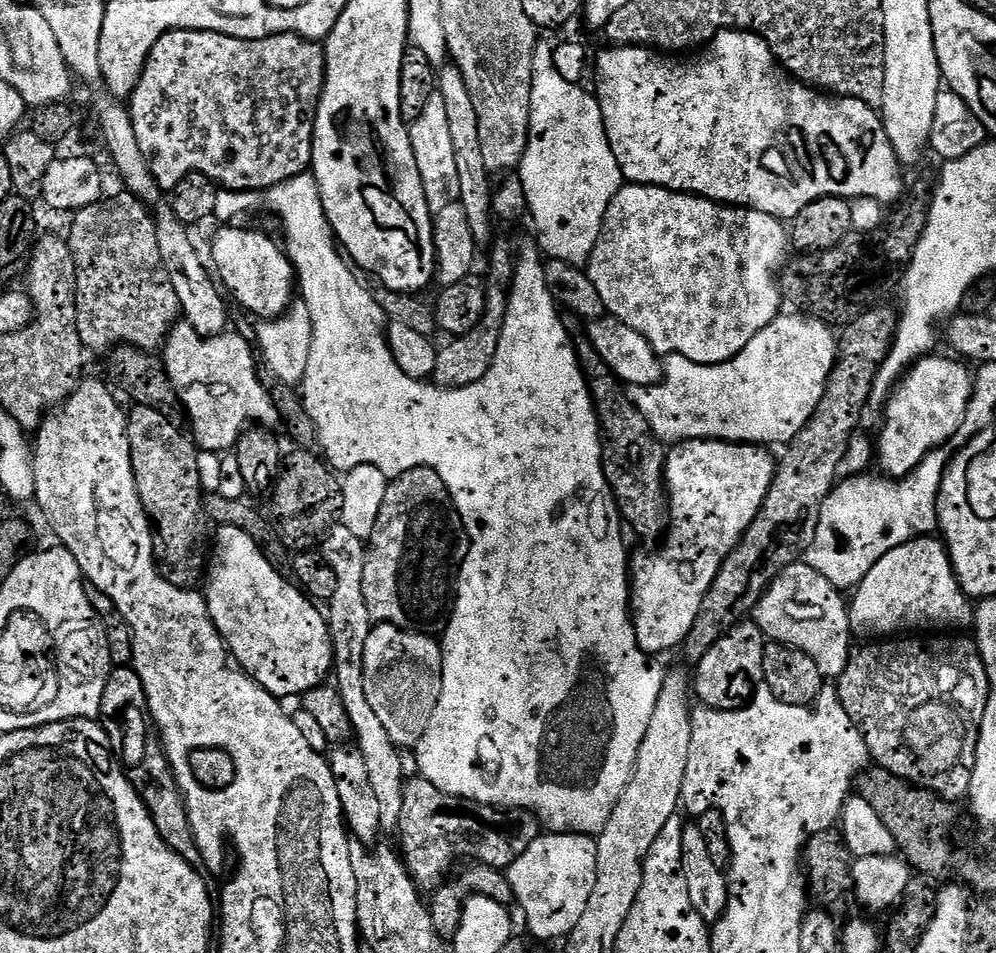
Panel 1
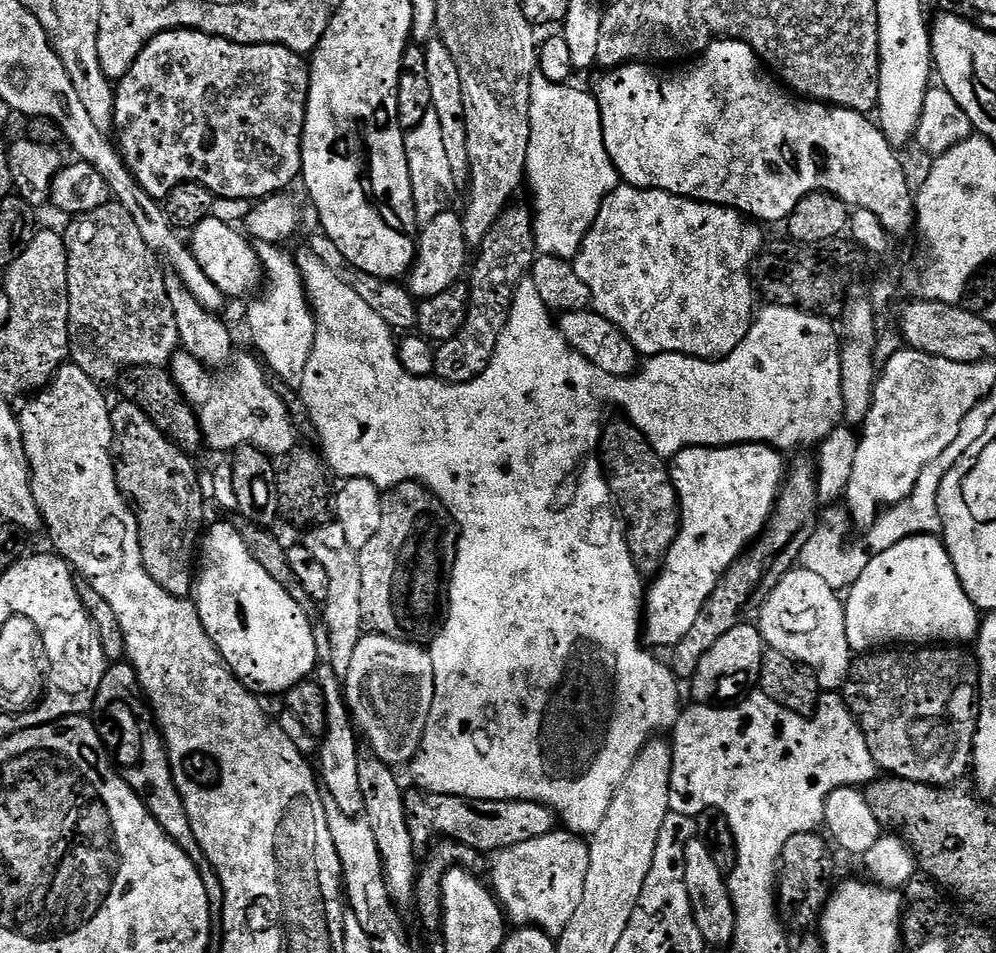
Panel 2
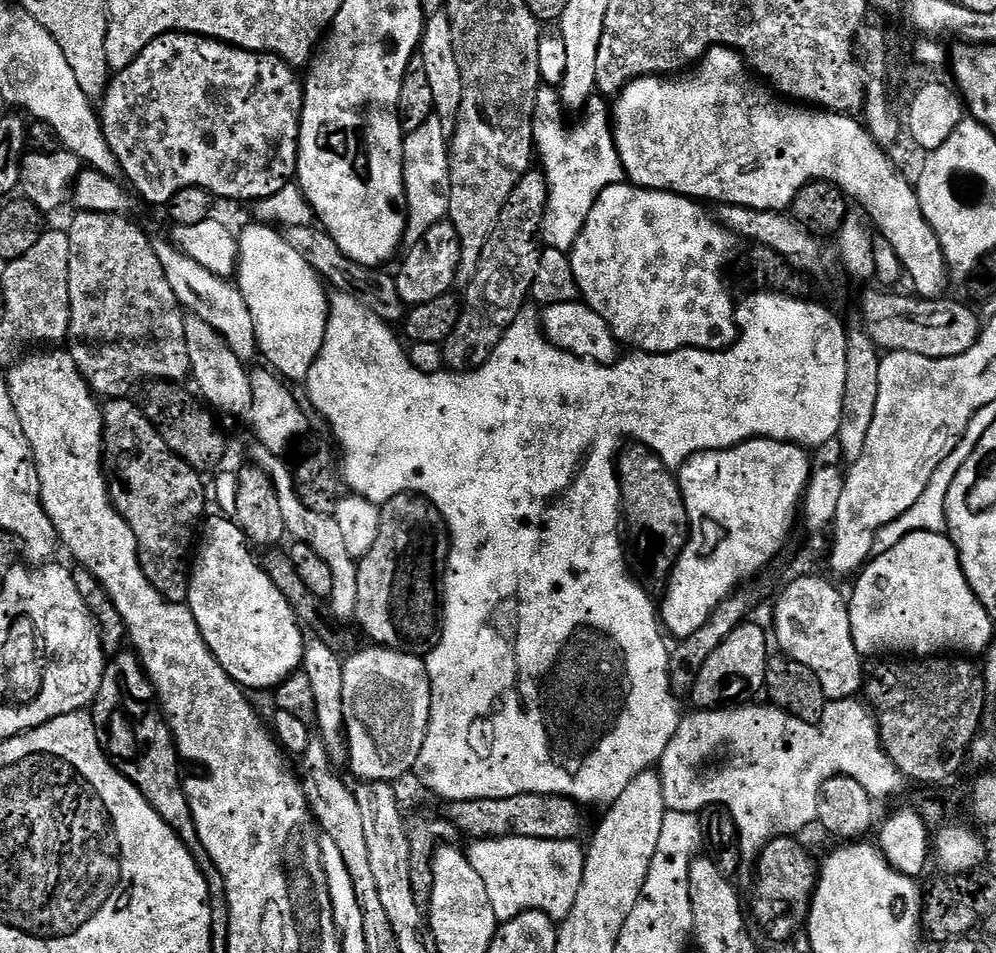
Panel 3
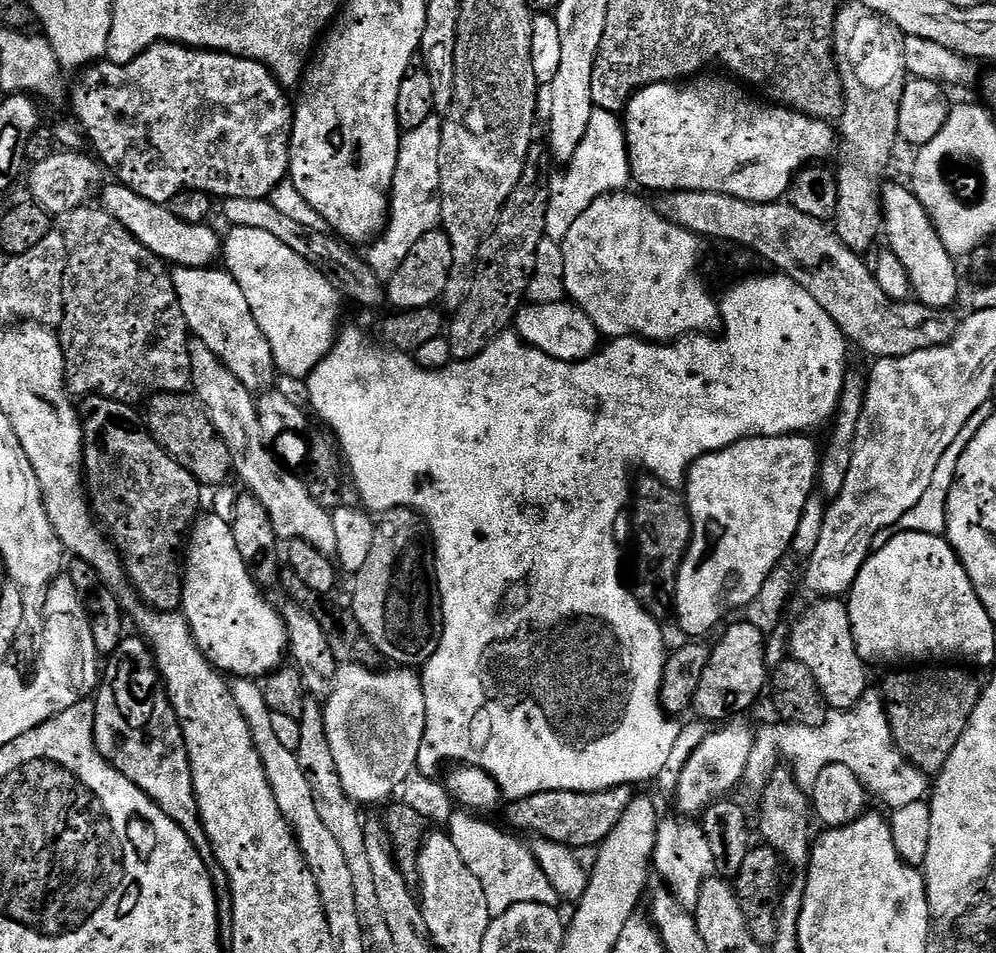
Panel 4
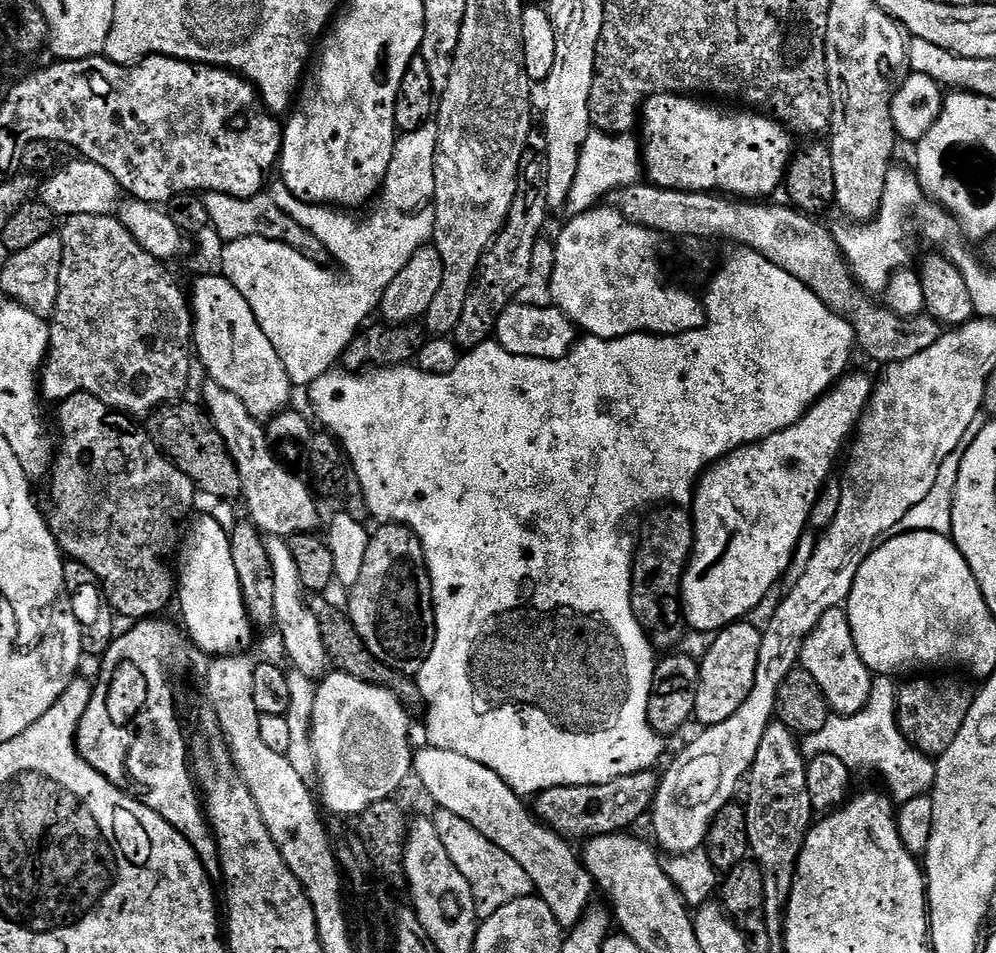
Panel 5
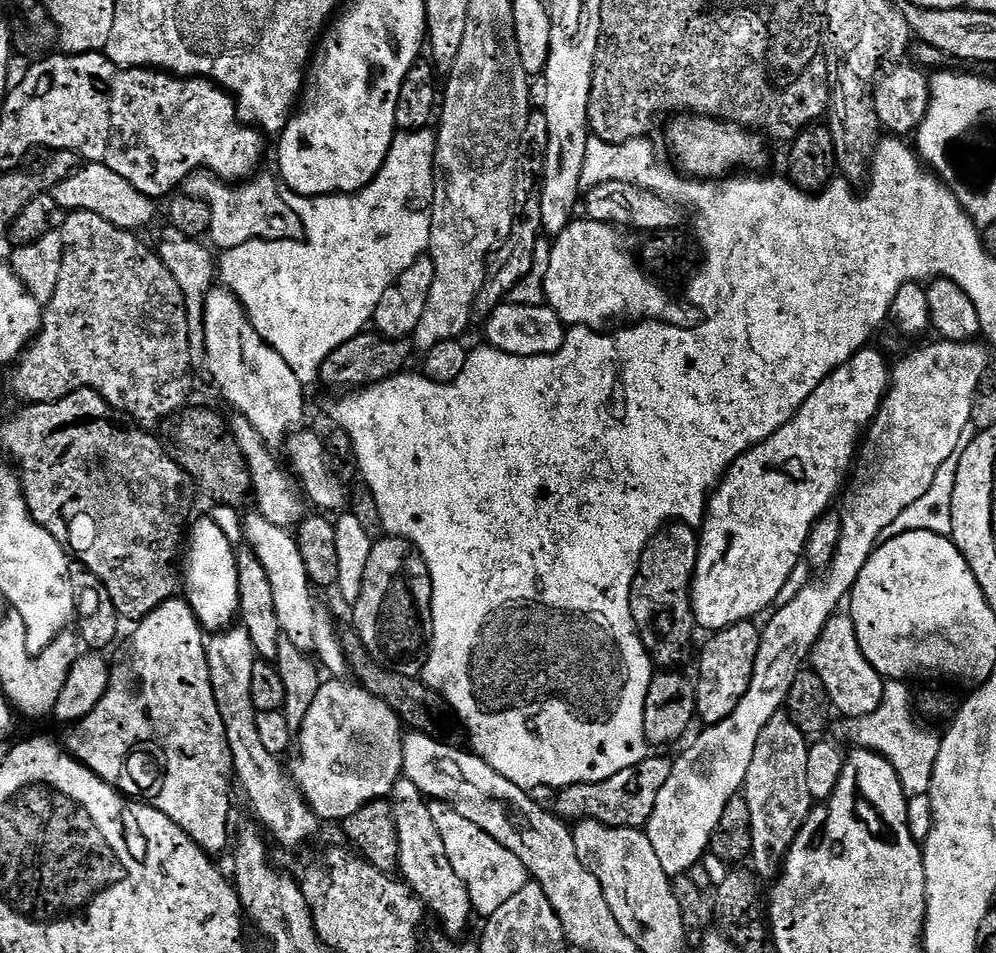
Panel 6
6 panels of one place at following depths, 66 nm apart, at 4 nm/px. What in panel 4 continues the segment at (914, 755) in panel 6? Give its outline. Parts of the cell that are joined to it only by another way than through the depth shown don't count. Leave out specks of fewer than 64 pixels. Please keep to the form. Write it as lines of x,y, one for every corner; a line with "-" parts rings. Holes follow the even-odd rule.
869,690
854,708
829,711
822,726
798,726
787,722
768,724
754,736
752,754
748,758
749,769
777,767
776,759
781,756
783,763
794,773
800,787
808,790
826,766
841,764
850,766
854,774
888,807
895,810
911,806
924,800
930,792
930,776
921,768
915,768
898,750
892,737
888,711
884,709
884,697
879,691

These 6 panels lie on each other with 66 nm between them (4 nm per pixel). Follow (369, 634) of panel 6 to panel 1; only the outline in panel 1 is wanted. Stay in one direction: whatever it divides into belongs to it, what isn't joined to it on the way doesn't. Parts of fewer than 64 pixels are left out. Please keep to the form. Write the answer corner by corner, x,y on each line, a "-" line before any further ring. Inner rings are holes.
415,468
395,477
388,485
386,498
382,498
382,510
366,547
368,553
362,570
362,594
373,621
405,628
408,632
423,632
433,638
443,634
452,616
456,577
468,553
468,535
446,482
442,482
442,478
429,468

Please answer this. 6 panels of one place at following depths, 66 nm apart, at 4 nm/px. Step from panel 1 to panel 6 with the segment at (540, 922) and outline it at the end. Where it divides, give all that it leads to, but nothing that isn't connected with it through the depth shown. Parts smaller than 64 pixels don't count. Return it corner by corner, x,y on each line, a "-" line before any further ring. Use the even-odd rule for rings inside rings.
429,803
430,818
434,818
434,826
438,826
438,834
442,834
442,842
446,842
446,854
450,858
450,866
454,866
454,874
462,878
466,890
470,894
473,913
477,917
487,918
503,906
505,902
514,898
522,886
530,882
527,869
506,847
499,845
494,838
480,830
469,819
462,818
457,810
448,804

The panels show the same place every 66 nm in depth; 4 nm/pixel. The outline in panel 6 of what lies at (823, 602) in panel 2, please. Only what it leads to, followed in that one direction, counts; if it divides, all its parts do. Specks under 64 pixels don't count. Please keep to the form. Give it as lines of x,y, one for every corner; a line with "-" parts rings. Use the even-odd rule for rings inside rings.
837,614
828,619
818,642
812,647
810,668
818,674
818,678
822,678
822,686
826,686
826,694
832,700
832,708
840,711
841,717
855,718
874,714
874,710
880,708
886,680
877,674
874,666
870,666
870,662
866,662
866,654
862,654
862,646
858,646
858,634
851,615

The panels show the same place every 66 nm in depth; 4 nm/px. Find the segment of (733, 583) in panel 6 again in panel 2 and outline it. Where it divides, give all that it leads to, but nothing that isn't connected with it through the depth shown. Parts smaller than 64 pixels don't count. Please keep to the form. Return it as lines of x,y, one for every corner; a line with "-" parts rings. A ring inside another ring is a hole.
734,444
731,446
713,446
711,448
687,447
679,452
678,455
671,457
670,471
672,473
672,481
676,483
676,493
680,495
680,533
674,542
674,546
670,546
663,568
660,569
659,574
655,576
646,588
646,599
642,609
642,636
653,649
665,648
665,650
671,650
676,647
678,642
682,642
682,638
686,638
686,634
690,634
690,630
694,627
694,622
698,622
698,614
702,614
706,602
714,594
720,579
730,570
730,566
736,563
751,545
756,543
756,539
764,535
764,530
768,526
768,519
772,517
772,510
776,507
776,501
780,498
780,491
784,487
786,479
786,460
784,464
784,460
780,456
783,455
777,449
766,444

